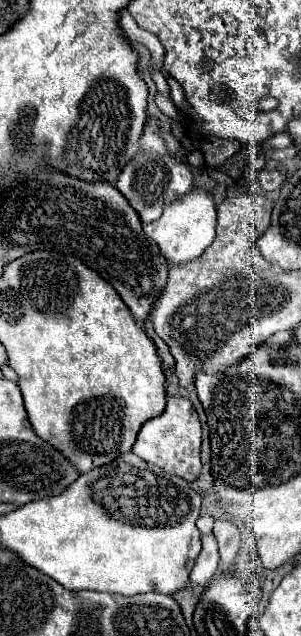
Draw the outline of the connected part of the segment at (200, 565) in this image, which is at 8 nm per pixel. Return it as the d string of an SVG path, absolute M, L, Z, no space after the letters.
M207 535L201 539L203 541L203 551L199 553L199 557L195 559L195 567L191 571L189 577L189 585L191 587L201 587L205 589L207 583L213 579L213 575L217 573L217 565L219 565L219 551L217 551L217 541L213 539L213 535Z

